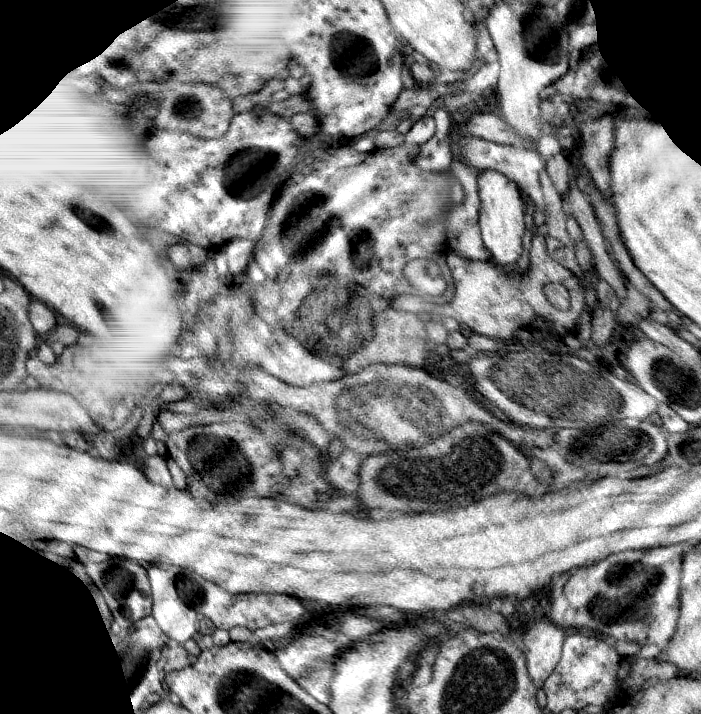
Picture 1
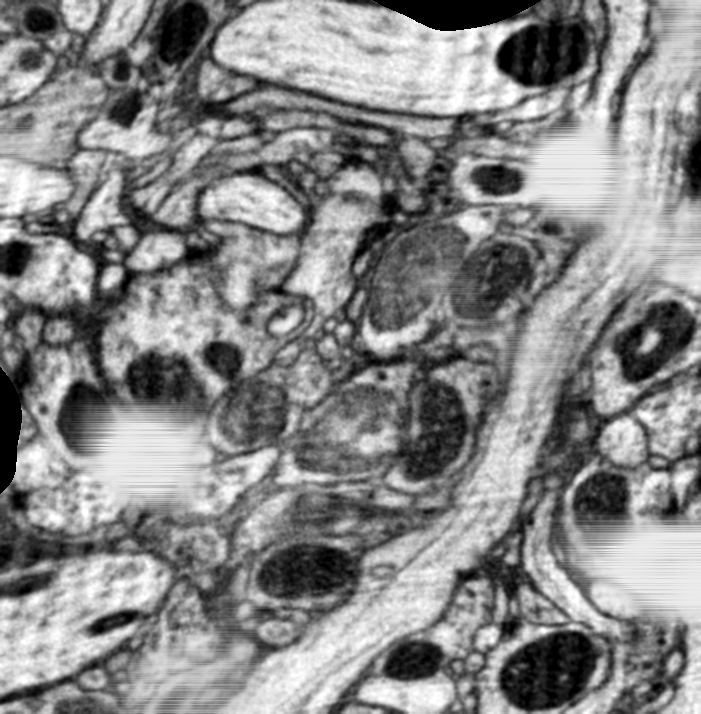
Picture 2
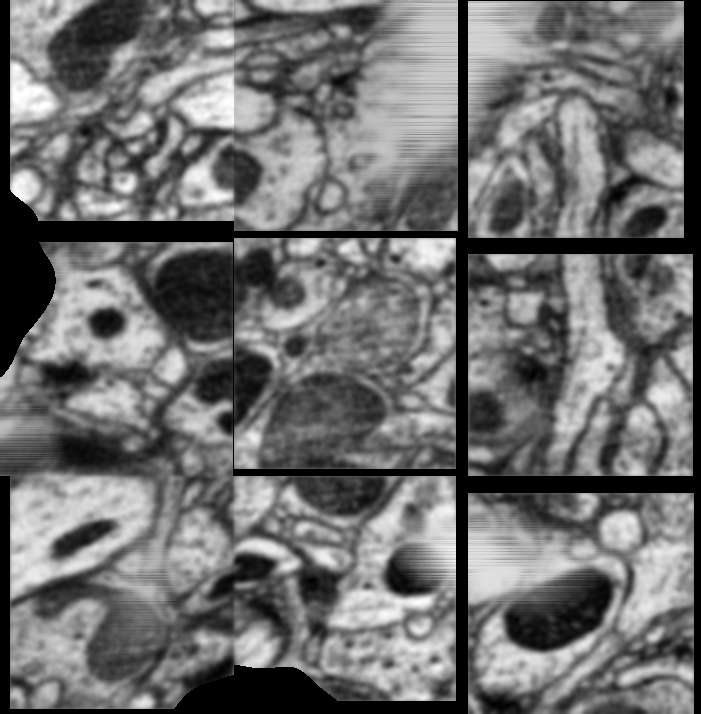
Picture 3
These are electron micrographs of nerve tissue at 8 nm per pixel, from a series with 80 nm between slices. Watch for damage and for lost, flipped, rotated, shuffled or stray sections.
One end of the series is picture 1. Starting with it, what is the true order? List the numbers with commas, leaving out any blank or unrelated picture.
1, 2, 3

